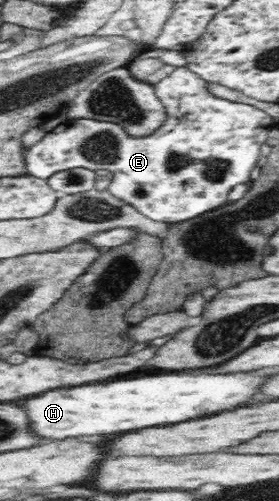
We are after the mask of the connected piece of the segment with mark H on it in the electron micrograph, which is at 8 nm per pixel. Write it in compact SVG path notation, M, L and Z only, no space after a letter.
M163 374L141 376L133 380L113 380L103 384L85 384L77 388L57 388L39 396L19 402L19 408L27 414L29 430L37 438L63 440L75 436L103 436L129 430L141 430L149 426L175 424L191 418L209 416L221 410L231 410L245 402L245 396L253 392L253 384L261 380L261 374L253 376L189 376L189 374Z

